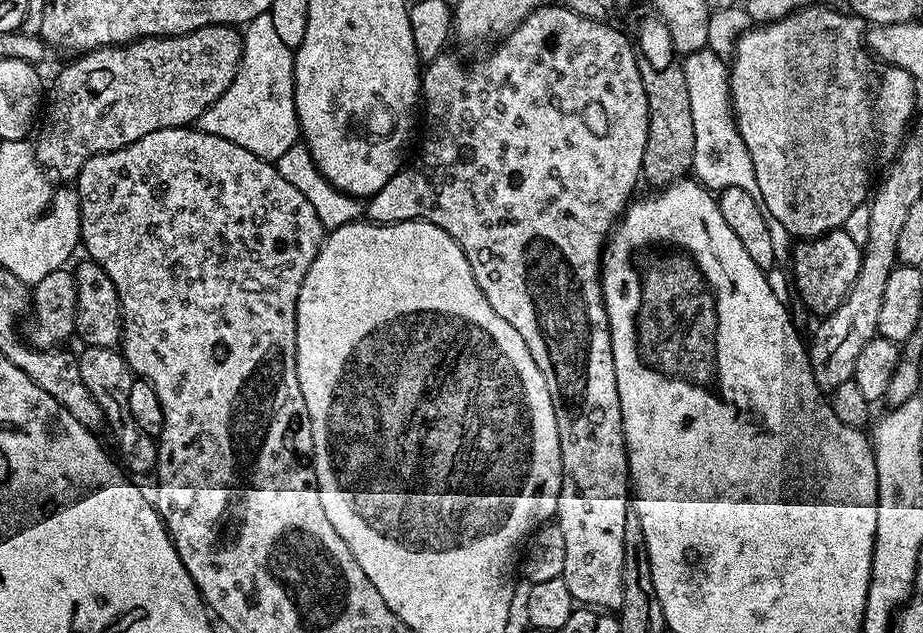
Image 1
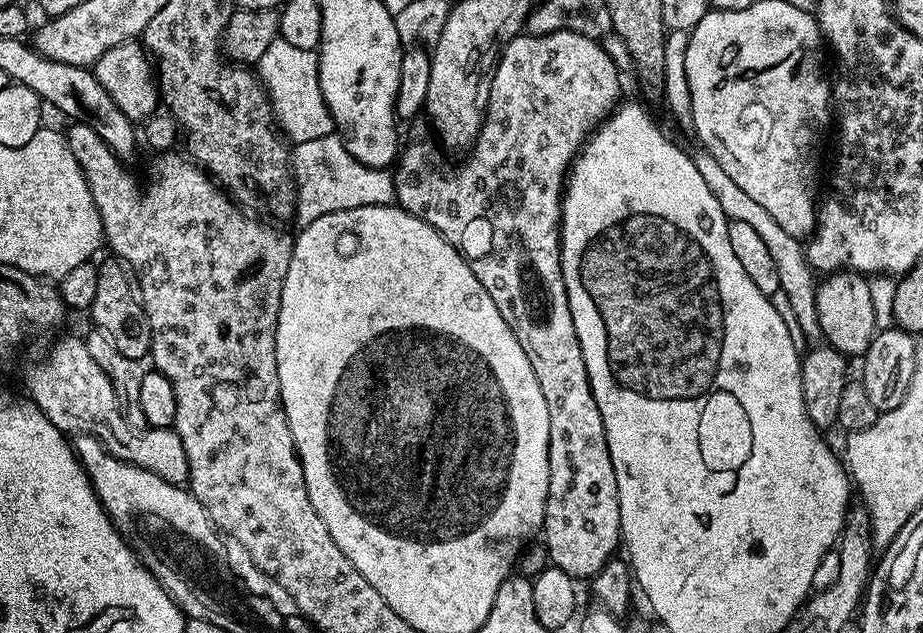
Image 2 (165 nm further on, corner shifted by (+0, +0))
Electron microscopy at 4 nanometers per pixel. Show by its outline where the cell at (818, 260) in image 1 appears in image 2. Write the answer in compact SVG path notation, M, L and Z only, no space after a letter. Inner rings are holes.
M841 270L825 275L816 286L818 323L823 339L827 347L836 348L849 358L863 357L878 331L876 300L871 286L864 280L867 279L859 272Z

